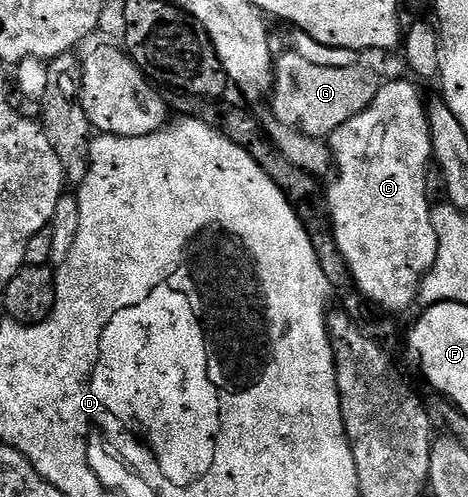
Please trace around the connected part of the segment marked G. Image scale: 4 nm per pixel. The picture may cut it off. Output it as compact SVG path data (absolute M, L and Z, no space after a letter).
M287 51L274 60L275 81L269 96L271 111L276 120L286 127L302 131L312 137L329 137L357 113L361 113L377 97L381 86L367 67L330 67L327 63L314 63L295 51Z

